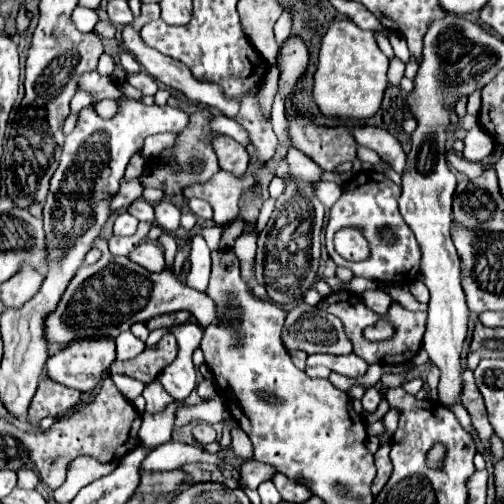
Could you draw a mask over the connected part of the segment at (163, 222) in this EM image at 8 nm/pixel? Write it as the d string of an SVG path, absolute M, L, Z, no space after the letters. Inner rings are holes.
M162 200L154 206L156 210L156 224L166 230L166 232L176 232L180 228L180 210L168 202L168 200Z

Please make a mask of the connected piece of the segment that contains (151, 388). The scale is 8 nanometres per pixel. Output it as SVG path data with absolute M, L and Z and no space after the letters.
M154 380L152 384L148 384L144 388L142 396L146 398L146 412L160 412L166 404L172 402L172 398L162 390L162 384L158 380Z

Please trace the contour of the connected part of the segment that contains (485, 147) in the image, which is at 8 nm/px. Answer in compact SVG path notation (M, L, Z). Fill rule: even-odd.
M482 126L468 130L464 138L464 152L462 152L466 160L482 162L492 154L492 150L494 150L494 138Z

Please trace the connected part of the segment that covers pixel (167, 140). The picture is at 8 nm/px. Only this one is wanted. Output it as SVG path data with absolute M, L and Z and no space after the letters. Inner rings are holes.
M156 134L156 136L148 136L144 140L144 146L140 150L140 154L147 157L158 156L162 152L162 148L168 148L168 144L172 144L172 140L176 140L176 134Z

